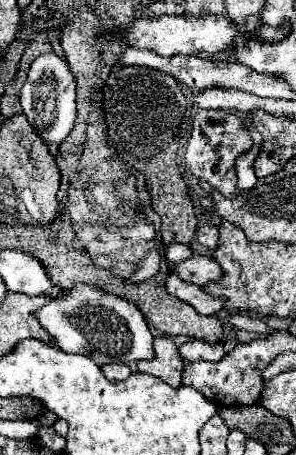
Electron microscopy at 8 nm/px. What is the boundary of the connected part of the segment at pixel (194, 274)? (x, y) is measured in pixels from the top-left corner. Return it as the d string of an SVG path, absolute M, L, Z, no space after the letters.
M194 255L192 259L178 263L176 267L172 267L172 273L176 273L182 281L194 283L198 287L206 287L206 285L222 279L222 275L224 275L220 265L206 255Z

